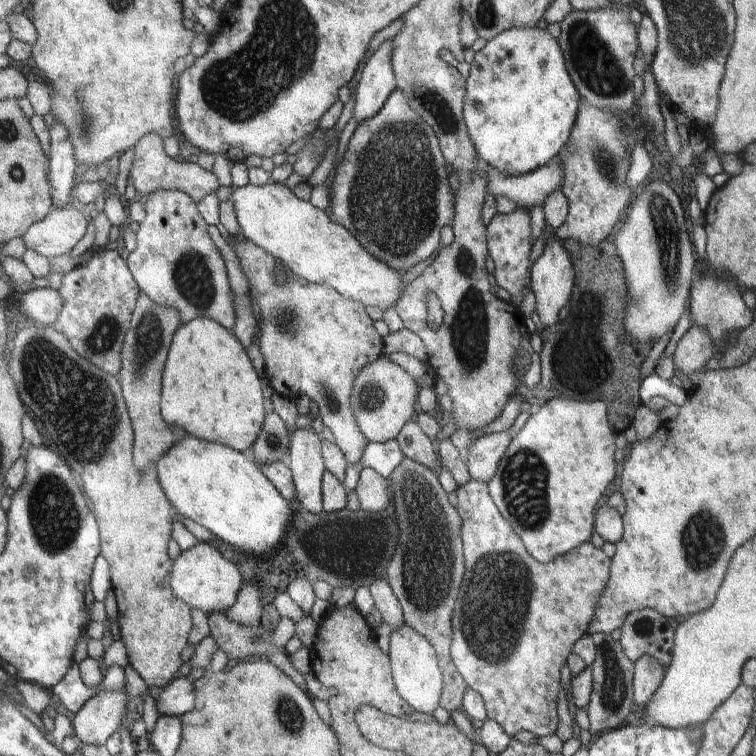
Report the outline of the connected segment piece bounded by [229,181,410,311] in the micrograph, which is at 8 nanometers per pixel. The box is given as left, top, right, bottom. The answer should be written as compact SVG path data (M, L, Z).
M267 182L265 185L234 187L229 201L233 201L237 220L244 238L270 252L277 261L282 261L285 269L303 278L304 282L329 285L336 288L349 300L362 302L366 307L379 307L381 310L395 309L407 290L406 273L394 269L385 261L379 260L359 242L358 238L339 221L331 220L310 201L297 198L284 183Z

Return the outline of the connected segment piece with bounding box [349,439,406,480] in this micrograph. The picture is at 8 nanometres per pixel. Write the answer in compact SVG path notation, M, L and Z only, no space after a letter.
M397 439L388 440L384 443L369 443L365 449L360 463L349 466L349 474L360 474L365 467L371 467L377 470L383 478L389 480L395 468L403 462L406 457L399 448Z

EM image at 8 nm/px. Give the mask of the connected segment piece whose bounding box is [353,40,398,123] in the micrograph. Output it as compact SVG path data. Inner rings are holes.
M386 40L364 64L360 75L355 104L355 120L362 123L365 119L376 115L386 100L398 88L396 72L392 58L394 46L392 40Z

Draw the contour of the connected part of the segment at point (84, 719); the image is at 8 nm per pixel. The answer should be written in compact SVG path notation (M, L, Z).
M100 690L74 716L78 738L90 745L105 745L119 730L129 707L126 691Z

